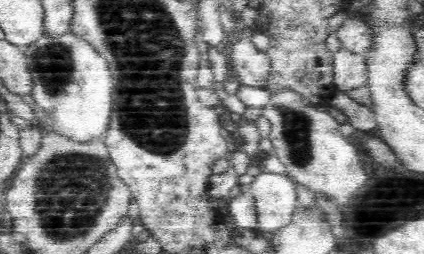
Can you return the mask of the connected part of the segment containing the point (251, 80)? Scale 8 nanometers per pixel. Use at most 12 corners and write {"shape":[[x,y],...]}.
{"shape":[[237,37],[232,69],[240,85],[265,87],[270,58]]}

